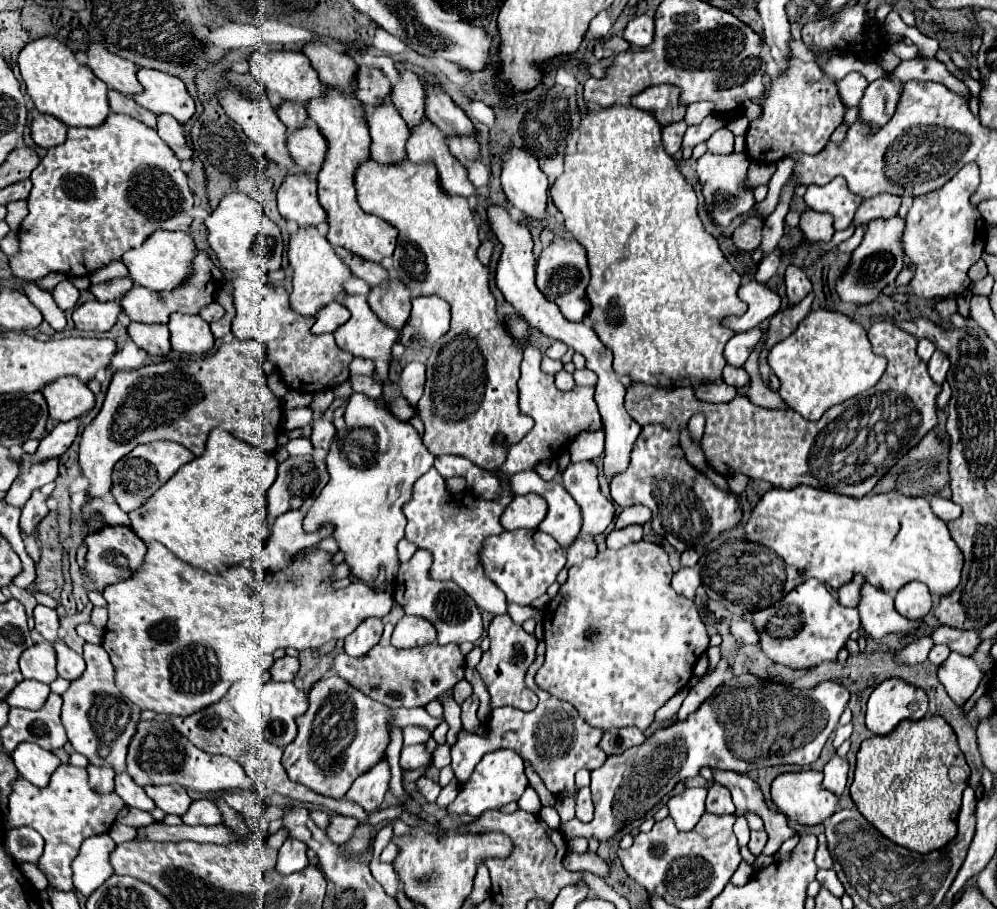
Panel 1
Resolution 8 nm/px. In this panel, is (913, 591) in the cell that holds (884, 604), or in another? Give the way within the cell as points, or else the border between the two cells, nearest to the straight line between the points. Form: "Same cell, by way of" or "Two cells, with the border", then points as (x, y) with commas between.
Two cells, with the border (894, 594), (896, 610), (902, 616), (905, 616), (910, 620), (923, 619)

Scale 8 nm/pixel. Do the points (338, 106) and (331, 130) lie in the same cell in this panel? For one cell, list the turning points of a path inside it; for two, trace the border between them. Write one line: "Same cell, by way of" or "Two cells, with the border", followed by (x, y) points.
Same cell, by way of (337, 118)

